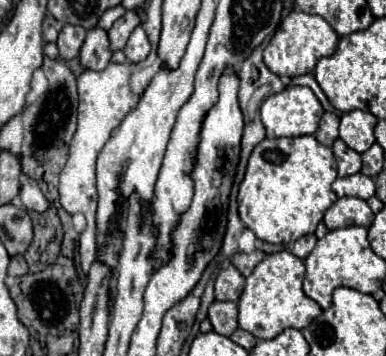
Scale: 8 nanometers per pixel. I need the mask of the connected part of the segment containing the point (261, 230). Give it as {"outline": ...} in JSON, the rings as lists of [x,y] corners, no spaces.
{"outline":[[[312,135],[260,141],[238,189],[238,213],[242,223],[266,243],[290,243],[306,233],[314,233],[326,209],[336,201],[332,183],[336,179],[336,159],[330,147],[320,145]]]}

